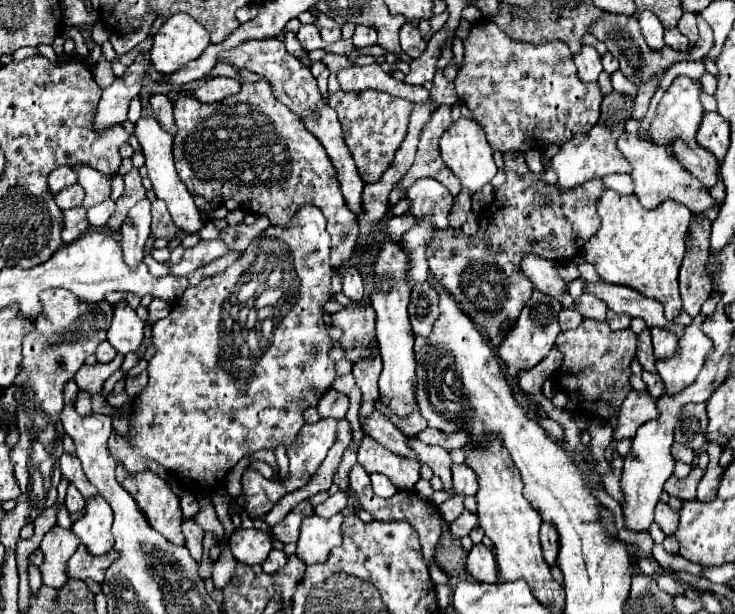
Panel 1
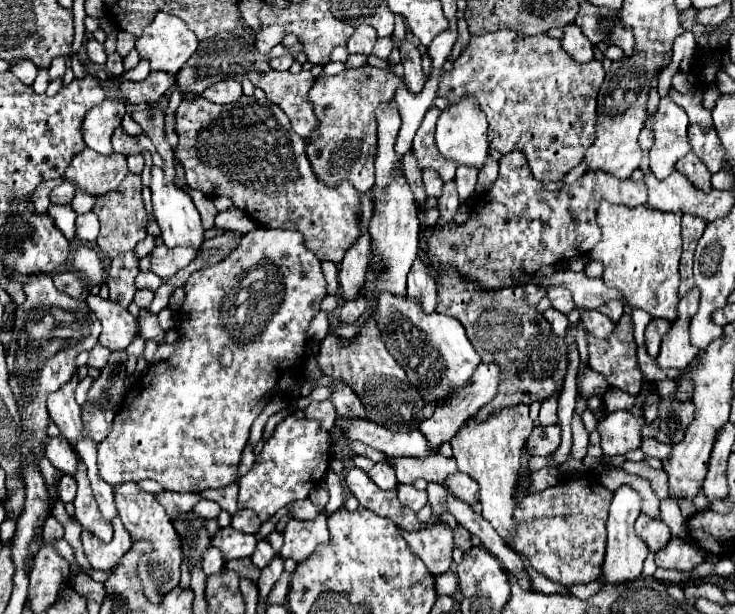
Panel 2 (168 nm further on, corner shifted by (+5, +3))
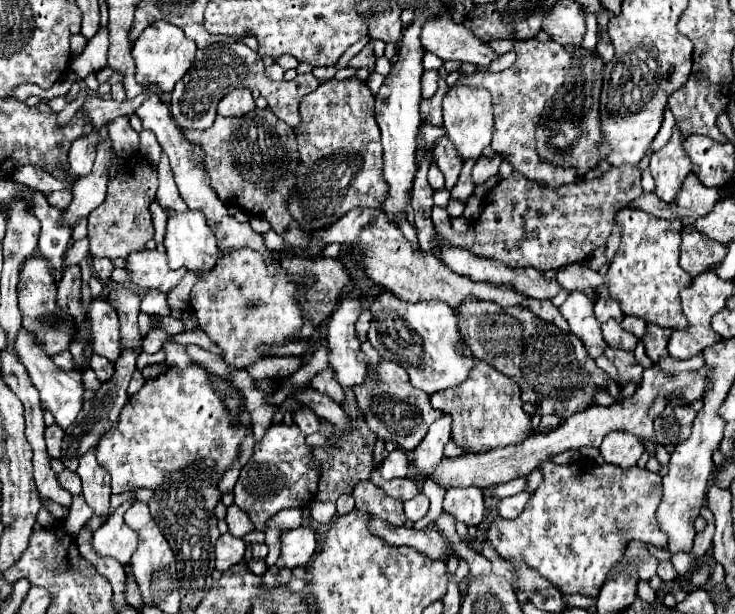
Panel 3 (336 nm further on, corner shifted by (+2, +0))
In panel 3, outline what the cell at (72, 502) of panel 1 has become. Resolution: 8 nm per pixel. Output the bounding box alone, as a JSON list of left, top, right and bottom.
[57,470,81,496]

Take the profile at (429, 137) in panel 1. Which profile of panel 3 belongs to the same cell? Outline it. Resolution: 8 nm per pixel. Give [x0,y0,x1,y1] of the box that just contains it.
[435,136,463,190]

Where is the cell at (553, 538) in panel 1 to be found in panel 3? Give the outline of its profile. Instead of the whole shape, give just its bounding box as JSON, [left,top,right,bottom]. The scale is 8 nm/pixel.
[487,460,667,596]

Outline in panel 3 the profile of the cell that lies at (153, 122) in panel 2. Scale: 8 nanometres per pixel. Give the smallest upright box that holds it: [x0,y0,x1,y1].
[157,156,187,212]

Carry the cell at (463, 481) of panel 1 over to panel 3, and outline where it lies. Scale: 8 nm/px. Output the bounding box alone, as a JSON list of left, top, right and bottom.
[443,488,483,526]

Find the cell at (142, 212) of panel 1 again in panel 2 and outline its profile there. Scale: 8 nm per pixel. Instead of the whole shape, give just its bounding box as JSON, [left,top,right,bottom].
[106,251,138,307]

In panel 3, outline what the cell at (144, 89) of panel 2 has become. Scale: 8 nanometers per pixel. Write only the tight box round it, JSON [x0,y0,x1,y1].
[79,94,145,128]

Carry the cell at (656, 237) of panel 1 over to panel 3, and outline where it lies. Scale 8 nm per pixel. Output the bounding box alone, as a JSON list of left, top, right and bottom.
[557,210,691,330]

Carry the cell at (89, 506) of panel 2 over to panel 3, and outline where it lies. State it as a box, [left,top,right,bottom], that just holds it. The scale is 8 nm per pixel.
[77,448,111,516]

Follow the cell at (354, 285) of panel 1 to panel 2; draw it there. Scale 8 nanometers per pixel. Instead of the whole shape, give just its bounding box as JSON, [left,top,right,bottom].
[340,297,366,323]

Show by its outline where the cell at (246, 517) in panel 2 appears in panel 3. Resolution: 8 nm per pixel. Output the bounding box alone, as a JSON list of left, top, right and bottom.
[227,506,253,538]

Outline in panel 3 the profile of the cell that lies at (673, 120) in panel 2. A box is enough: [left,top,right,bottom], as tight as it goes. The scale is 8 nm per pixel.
[649,128,691,202]

